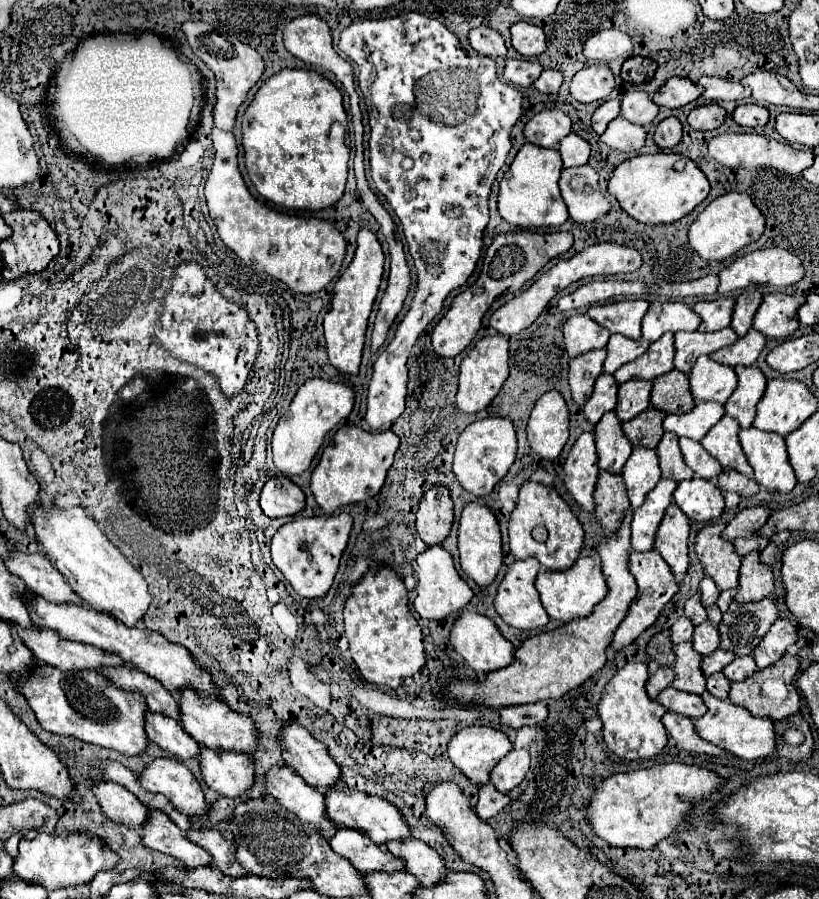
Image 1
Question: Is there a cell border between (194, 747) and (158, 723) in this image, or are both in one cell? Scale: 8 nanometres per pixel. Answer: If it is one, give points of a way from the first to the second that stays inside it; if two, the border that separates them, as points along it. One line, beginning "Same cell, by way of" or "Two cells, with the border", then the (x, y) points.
Same cell, by way of (172, 744)

